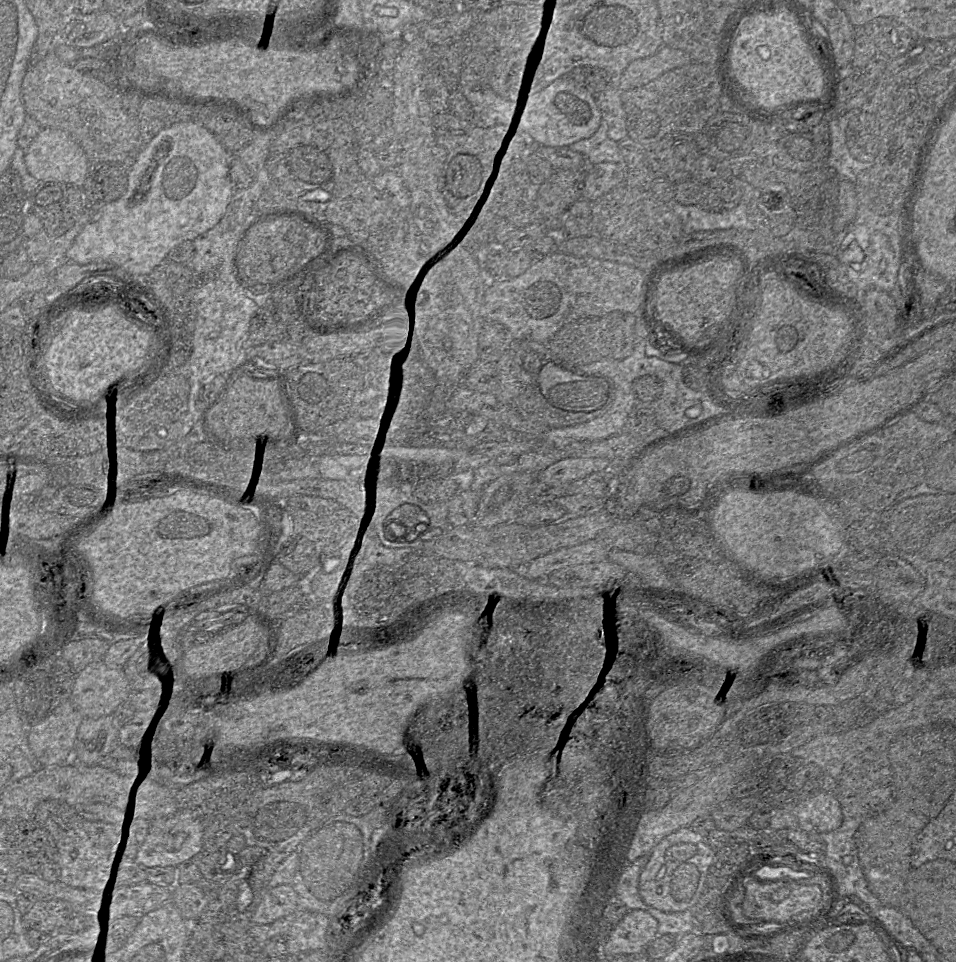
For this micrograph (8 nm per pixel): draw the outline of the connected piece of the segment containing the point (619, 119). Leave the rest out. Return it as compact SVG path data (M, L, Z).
M613 86L595 96L602 119L607 123L608 136L615 142L628 137L626 113L623 109L621 91Z

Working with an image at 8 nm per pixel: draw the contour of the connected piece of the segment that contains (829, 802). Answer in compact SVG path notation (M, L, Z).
M823 790L795 802L792 812L797 818L798 828L807 833L830 832L839 828L843 822L843 811L835 794Z

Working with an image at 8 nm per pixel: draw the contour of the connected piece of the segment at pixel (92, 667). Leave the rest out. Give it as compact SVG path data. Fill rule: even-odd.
M92 662L76 675L70 700L84 718L112 715L129 698L130 684L123 666Z

